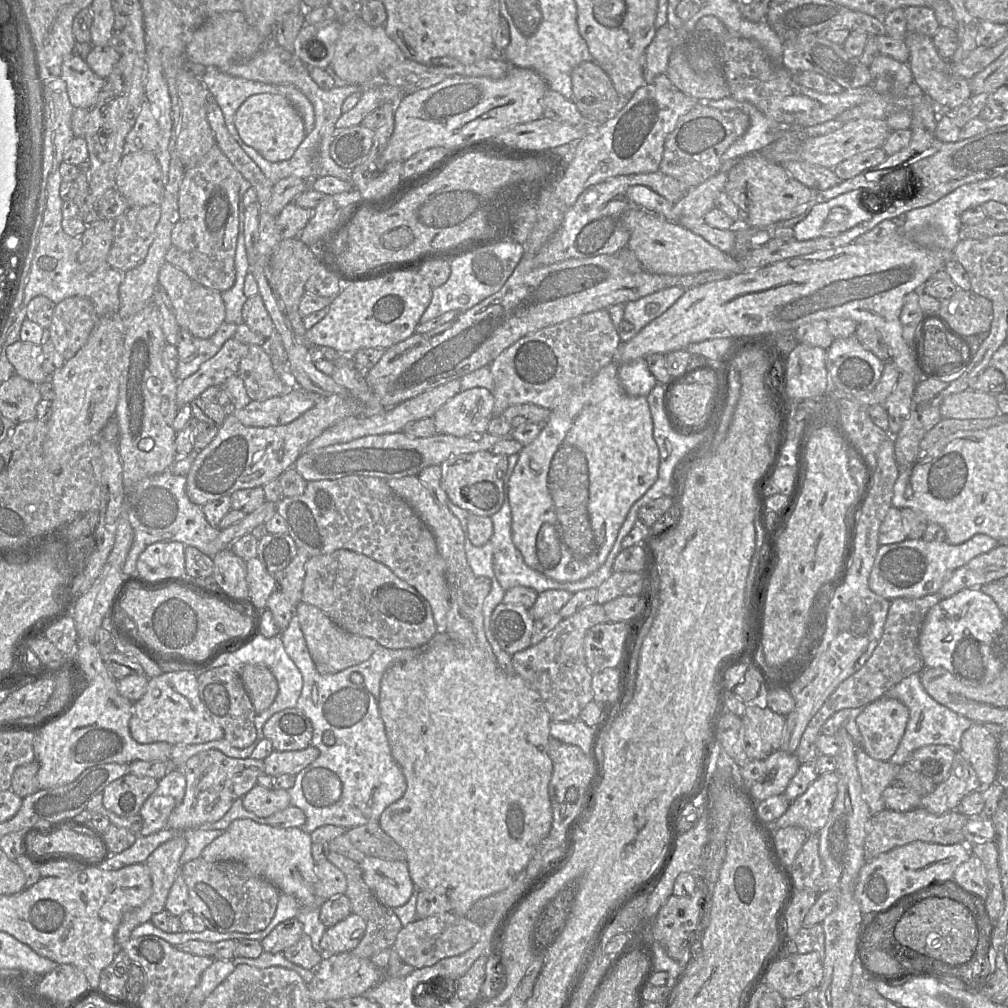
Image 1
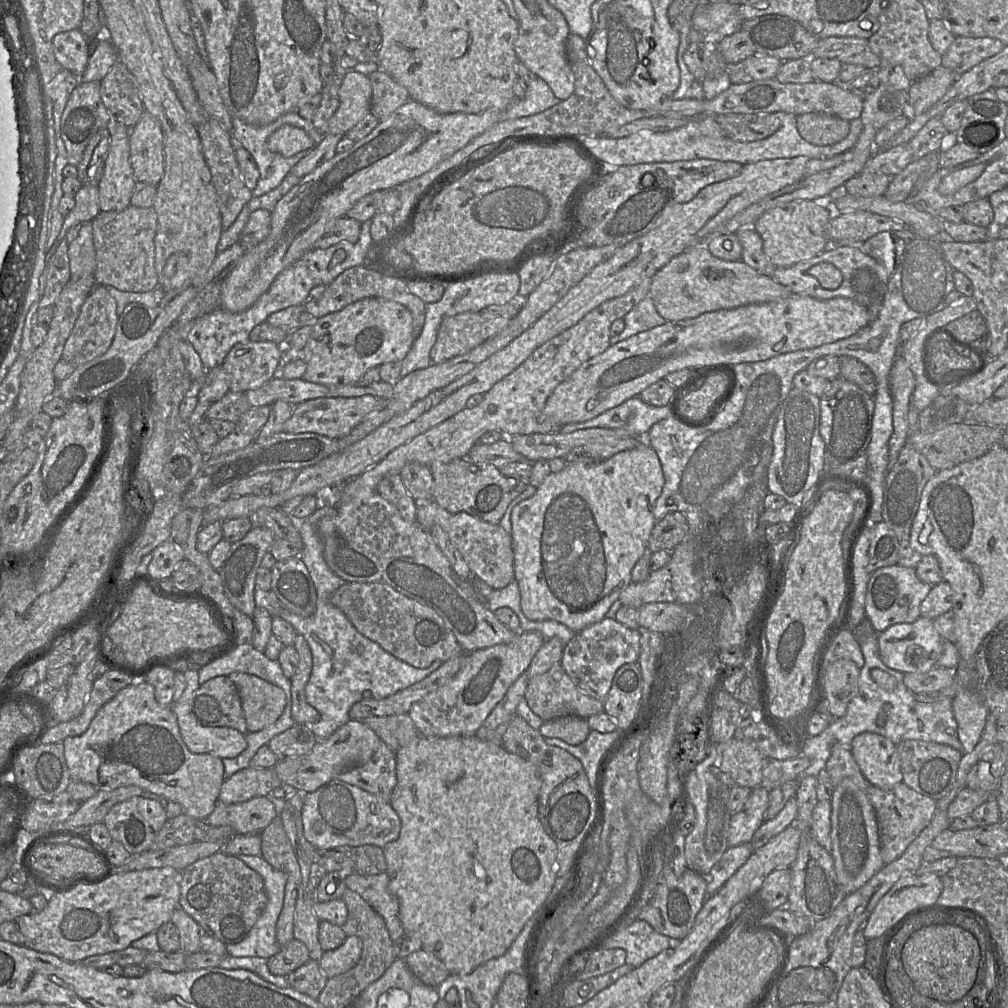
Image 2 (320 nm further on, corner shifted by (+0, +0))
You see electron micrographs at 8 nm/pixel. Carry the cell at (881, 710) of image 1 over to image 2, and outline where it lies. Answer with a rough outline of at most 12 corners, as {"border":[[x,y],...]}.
{"border":[[879,734],[854,737],[864,777],[890,790],[903,782],[897,745]]}

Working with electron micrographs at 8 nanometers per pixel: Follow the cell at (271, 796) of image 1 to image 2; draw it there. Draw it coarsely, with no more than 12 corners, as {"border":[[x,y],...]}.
{"border":[[267,796],[216,803],[204,822],[260,834],[277,817]]}

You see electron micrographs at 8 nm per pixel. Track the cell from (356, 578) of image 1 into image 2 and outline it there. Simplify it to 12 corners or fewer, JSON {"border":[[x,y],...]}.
{"border":[[345,582],[330,601],[414,667],[464,652],[435,610],[388,584]]}

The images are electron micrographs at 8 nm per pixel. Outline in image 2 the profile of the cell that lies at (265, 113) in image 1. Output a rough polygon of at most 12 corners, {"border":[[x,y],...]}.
{"border":[[288,124],[267,140],[269,151],[287,158],[312,150],[303,129]]}

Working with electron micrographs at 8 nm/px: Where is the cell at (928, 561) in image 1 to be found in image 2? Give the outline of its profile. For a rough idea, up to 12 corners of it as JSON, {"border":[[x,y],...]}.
{"border":[[914,568],[874,571],[865,614],[875,633],[915,622],[932,588]]}

